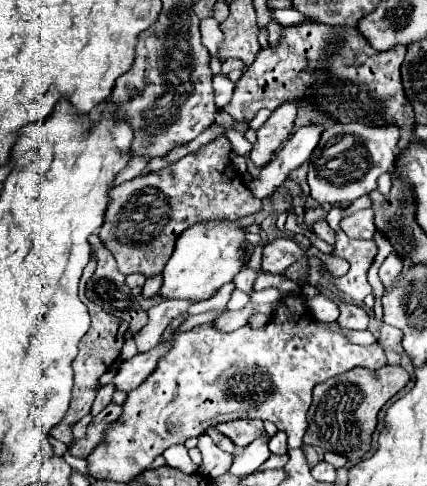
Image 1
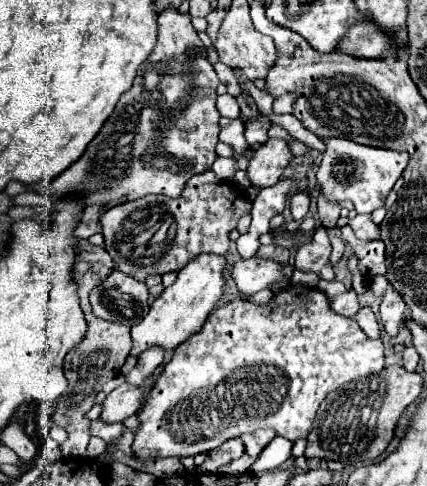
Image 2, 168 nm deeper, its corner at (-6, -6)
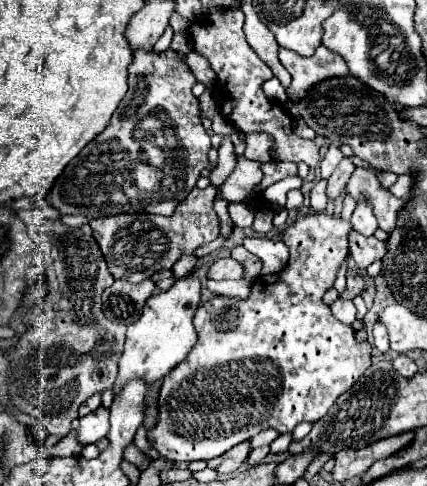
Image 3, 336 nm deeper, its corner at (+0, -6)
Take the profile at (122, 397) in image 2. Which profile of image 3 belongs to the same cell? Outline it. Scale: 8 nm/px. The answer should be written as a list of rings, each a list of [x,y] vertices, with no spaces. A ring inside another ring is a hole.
[[[99,406],[95,412],[87,414],[81,418],[81,424],[79,424],[79,430],[77,430],[77,438],[81,444],[93,444],[101,438],[107,436],[109,432],[109,408],[105,406]]]

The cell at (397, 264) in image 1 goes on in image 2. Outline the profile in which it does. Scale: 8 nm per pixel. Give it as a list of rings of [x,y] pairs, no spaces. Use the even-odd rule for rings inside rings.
[[[391,288],[385,296],[383,296],[383,302],[381,302],[381,322],[383,322],[383,328],[387,332],[389,338],[395,338],[399,334],[399,328],[401,328],[401,316],[403,312],[407,310],[407,304],[403,302],[403,298]]]

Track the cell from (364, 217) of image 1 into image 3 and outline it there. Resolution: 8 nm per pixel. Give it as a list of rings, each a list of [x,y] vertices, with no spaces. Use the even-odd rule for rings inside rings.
[[[365,200],[357,202],[357,208],[351,216],[351,226],[363,236],[371,236],[377,230],[377,220],[373,216],[373,210],[369,204],[365,204]]]

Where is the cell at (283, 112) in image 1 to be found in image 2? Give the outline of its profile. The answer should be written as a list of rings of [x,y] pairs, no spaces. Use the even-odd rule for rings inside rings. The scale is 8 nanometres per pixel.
[[[271,138],[259,150],[253,152],[253,158],[247,166],[247,178],[253,186],[265,188],[279,182],[285,166],[293,158],[289,146],[283,140]]]

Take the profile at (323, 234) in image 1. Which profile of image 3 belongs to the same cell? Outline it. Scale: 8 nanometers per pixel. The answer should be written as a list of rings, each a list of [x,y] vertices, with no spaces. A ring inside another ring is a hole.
[[[343,158],[343,160],[339,162],[339,166],[335,168],[335,172],[333,172],[333,174],[329,176],[329,180],[327,180],[327,198],[329,198],[329,200],[335,200],[335,198],[341,196],[341,192],[343,192],[347,180],[349,180],[349,176],[351,176],[351,172],[353,172],[353,162],[351,162],[349,158]]]

